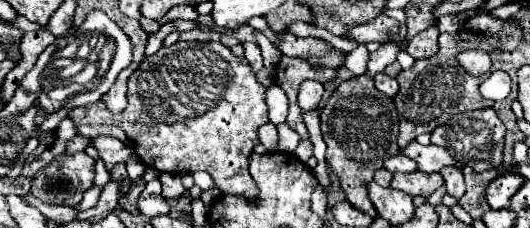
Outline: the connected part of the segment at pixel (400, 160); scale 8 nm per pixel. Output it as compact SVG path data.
M399 153L399 155L391 157L391 159L387 159L383 167L389 169L391 173L411 173L411 171L417 171L415 161L411 161L411 159L409 159L407 155L403 155L403 153Z

